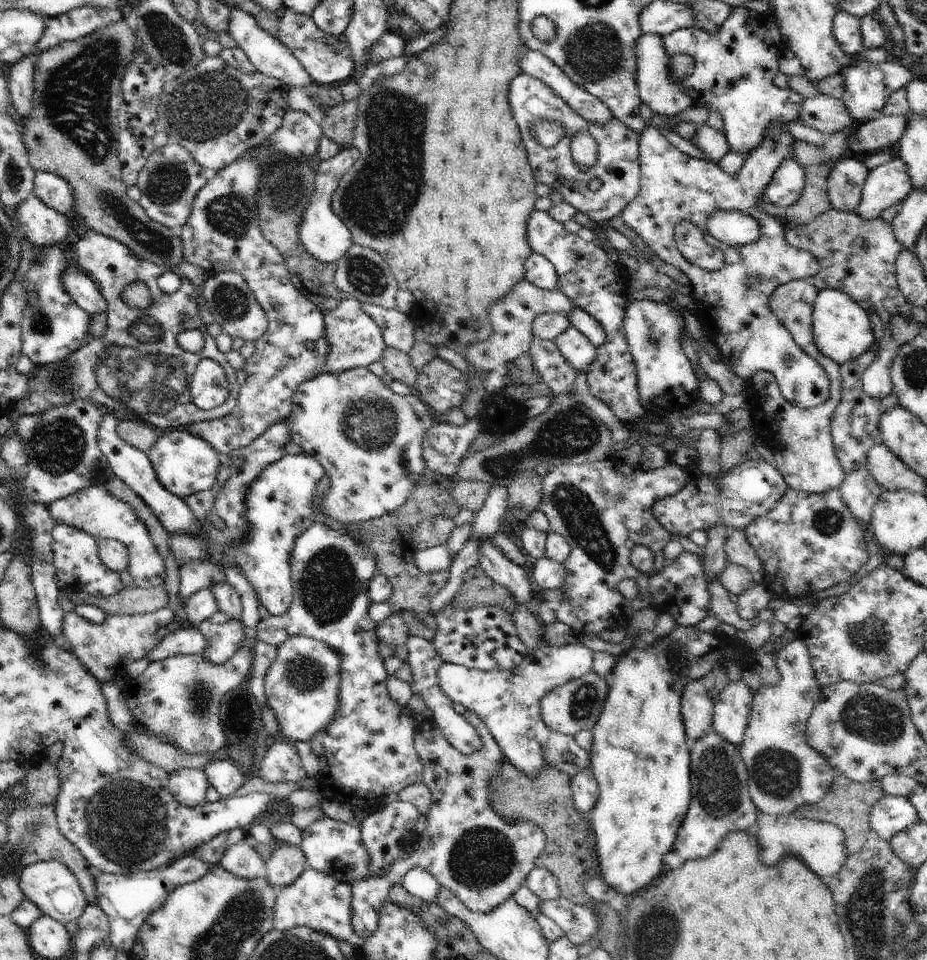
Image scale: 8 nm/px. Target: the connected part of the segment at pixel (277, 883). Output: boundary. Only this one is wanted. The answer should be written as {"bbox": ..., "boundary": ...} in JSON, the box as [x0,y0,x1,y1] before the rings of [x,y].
{"bbox":[265,843,305,887],"boundary":[[[284,843],[265,862],[265,878],[275,887],[287,887],[305,871],[305,857],[302,847],[296,843]]]}

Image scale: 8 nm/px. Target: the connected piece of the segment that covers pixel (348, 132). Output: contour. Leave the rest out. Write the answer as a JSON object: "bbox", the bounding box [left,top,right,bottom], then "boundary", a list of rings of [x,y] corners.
{"bbox":[320,99,358,149],"boundary":[[[353,99],[329,108],[321,117],[320,125],[326,137],[336,141],[340,148],[347,149],[353,146],[356,118],[358,103],[357,99]]]}

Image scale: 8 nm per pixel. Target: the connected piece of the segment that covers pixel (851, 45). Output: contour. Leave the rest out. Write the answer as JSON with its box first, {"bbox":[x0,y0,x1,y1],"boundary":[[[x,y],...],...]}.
{"bbox":[833,11,863,57],"boundary":[[[837,11],[833,20],[833,35],[840,48],[851,57],[861,55],[863,38],[861,19],[844,11]]]}

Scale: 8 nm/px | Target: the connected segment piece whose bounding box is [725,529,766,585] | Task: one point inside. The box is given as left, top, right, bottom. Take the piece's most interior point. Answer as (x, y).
(739, 551)

